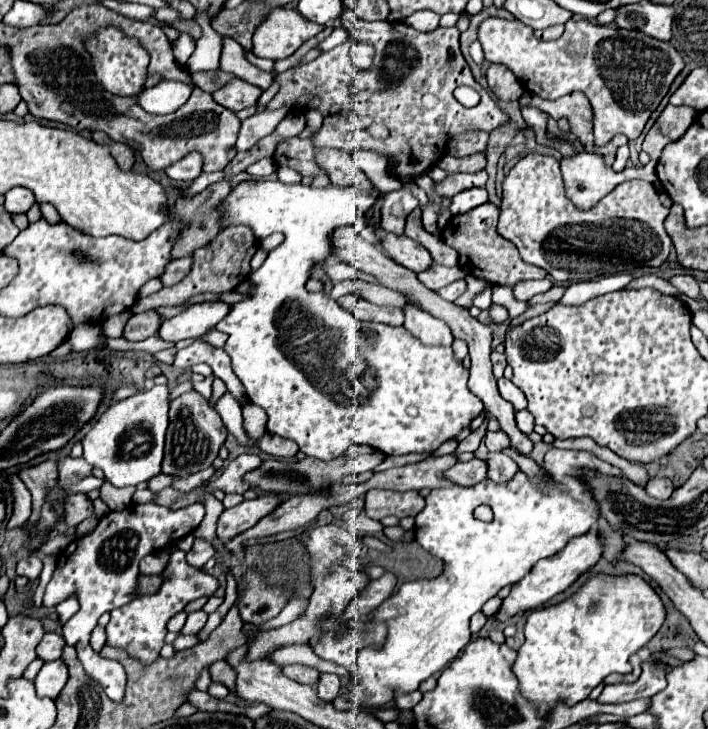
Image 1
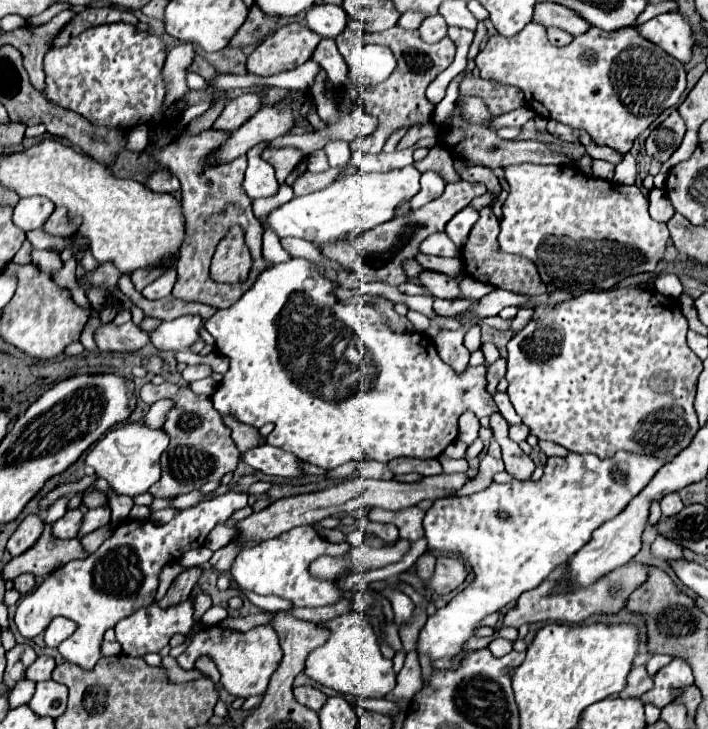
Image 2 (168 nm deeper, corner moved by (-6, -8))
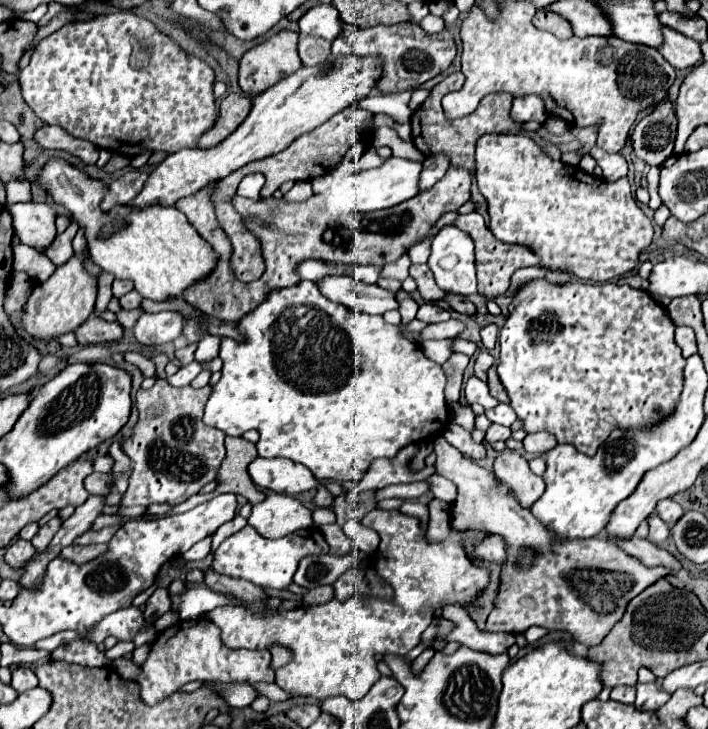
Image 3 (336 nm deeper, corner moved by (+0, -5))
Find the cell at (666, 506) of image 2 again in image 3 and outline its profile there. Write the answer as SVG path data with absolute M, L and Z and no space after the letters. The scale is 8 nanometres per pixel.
M661 499L661 501L657 503L657 513L659 513L659 517L661 517L669 527L673 527L675 521L677 521L685 511L683 511L681 505L677 505L673 499Z

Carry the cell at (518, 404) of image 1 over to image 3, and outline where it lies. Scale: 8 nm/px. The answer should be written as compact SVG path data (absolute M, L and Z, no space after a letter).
M499 403L497 407L487 409L485 415L487 415L489 421L499 423L499 425L507 425L507 427L511 427L511 423L517 419L515 413L513 413L513 409L511 409L511 405L507 405L507 403Z

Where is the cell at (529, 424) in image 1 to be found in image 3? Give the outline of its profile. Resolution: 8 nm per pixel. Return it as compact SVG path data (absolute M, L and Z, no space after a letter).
M491 425L487 435L485 435L485 441L487 443L493 443L493 441L507 441L511 437L511 429L509 427L503 427L503 425Z

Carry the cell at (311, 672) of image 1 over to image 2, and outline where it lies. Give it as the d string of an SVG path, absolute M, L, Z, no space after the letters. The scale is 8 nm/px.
M311 686L295 688L295 690L293 690L293 694L295 694L295 700L297 700L299 704L303 704L303 706L311 708L313 712L319 712L319 710L323 708L325 700L327 700L327 696L325 696L321 690L311 688Z

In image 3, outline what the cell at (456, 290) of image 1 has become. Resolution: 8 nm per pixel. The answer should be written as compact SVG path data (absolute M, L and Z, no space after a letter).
M423 303L417 311L417 319L425 323L439 323L451 319L451 313L447 309L441 309L437 303Z

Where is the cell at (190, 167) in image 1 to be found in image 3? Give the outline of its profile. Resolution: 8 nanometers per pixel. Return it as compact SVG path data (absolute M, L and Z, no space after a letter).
M133 169L133 171L129 171L129 173L121 175L117 181L113 181L113 183L109 185L109 193L107 193L105 199L103 199L101 209L107 211L107 209L111 209L115 203L133 201L133 199L141 193L147 177L149 177L149 173L143 171L143 169Z

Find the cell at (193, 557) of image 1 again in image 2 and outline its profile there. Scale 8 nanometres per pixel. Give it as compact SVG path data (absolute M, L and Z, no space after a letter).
M187 568L187 570L183 570L183 572L173 580L173 584L171 584L169 590L167 590L167 594L157 602L157 606L159 606L159 608L171 608L171 606L177 606L177 604L181 604L183 600L187 600L189 594L193 592L193 586L195 586L199 574L201 574L199 568Z

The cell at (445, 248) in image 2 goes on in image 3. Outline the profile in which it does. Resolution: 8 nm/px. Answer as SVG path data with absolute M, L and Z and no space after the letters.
M423 239L421 243L413 245L413 247L409 249L411 263L427 263L427 259L429 259L429 249L431 249L431 239Z

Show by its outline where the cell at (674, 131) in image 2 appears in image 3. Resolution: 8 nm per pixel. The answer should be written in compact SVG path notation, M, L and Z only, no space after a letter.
M671 101L657 105L635 127L631 141L639 159L649 165L661 165L673 155L673 143L677 135L677 119Z

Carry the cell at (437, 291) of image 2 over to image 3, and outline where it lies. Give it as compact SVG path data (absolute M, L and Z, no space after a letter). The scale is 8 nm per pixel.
M445 293L445 301L459 313L467 313L467 315L475 313L475 305L467 297L461 297L457 293Z

